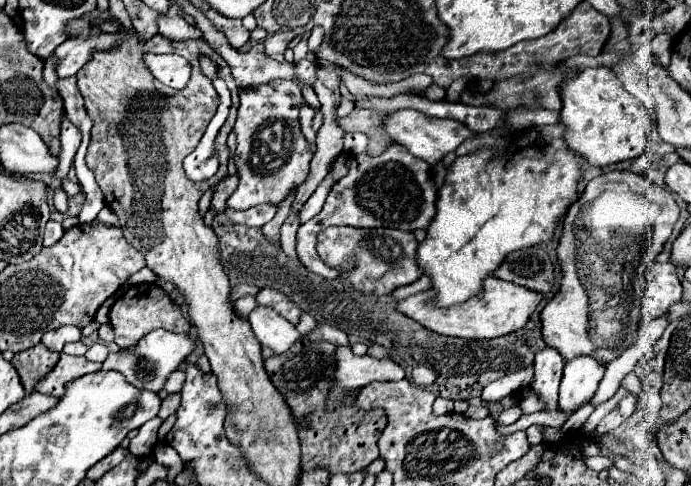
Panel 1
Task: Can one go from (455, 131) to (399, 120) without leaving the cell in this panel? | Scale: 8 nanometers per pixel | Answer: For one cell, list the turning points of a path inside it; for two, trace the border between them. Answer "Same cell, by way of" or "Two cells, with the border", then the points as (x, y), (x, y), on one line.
Same cell, by way of (427, 127)

